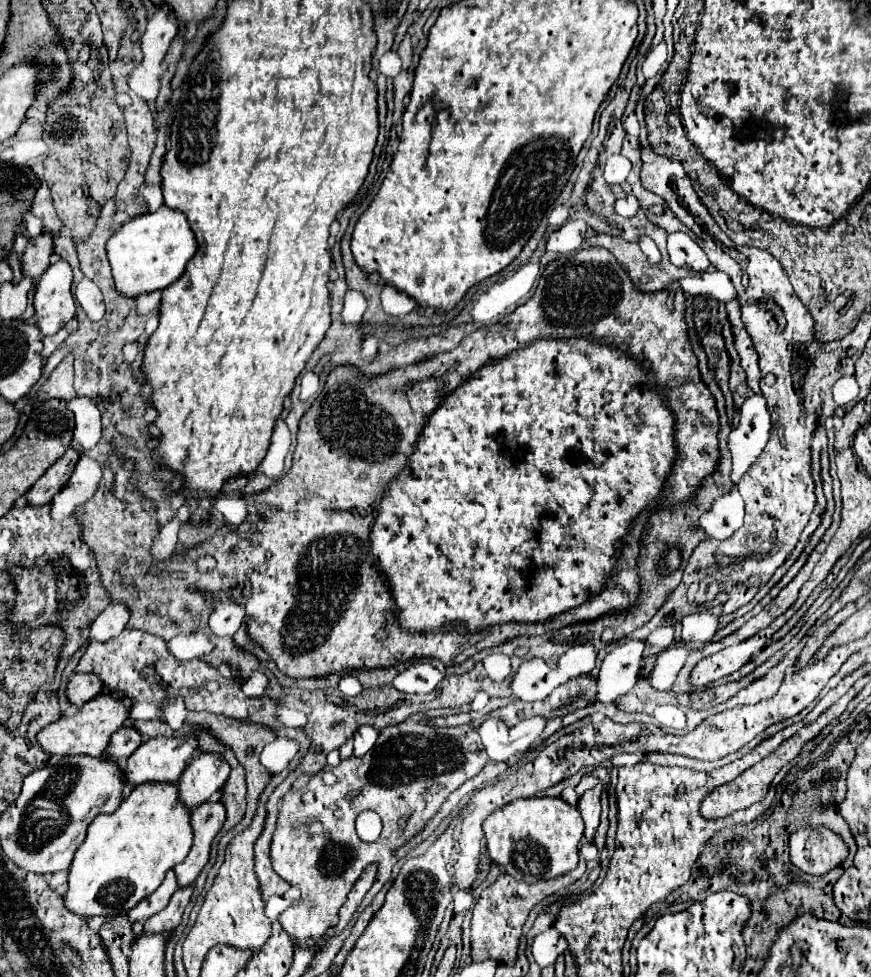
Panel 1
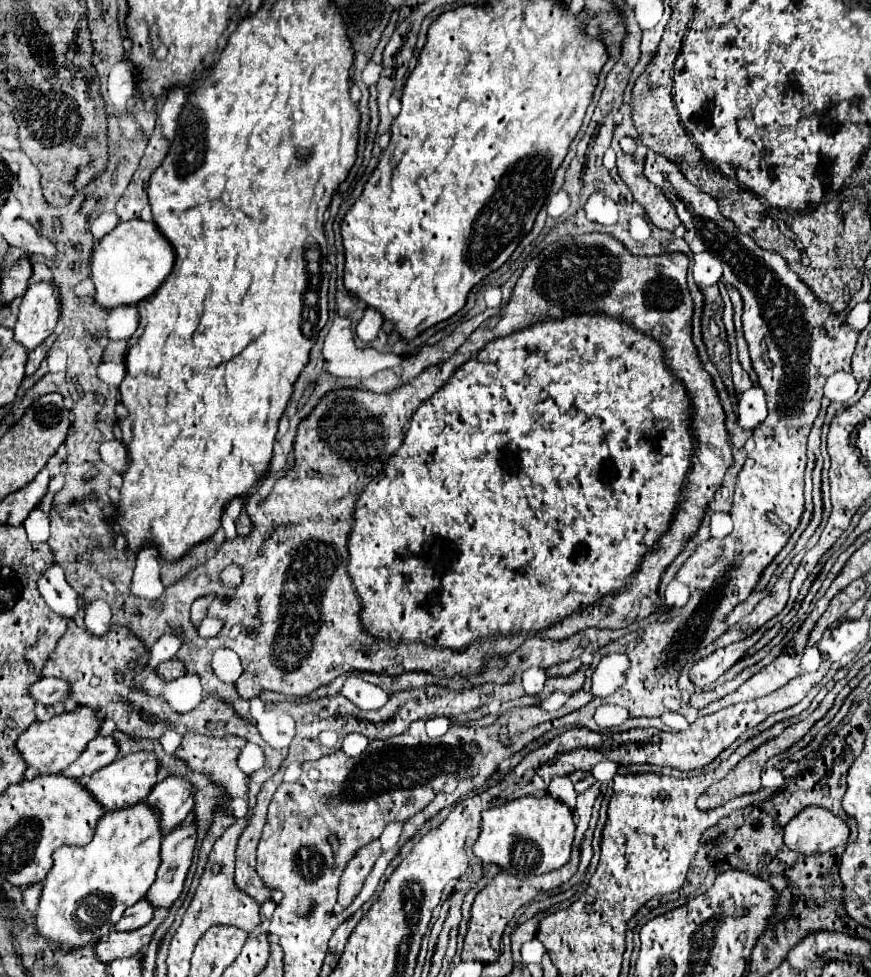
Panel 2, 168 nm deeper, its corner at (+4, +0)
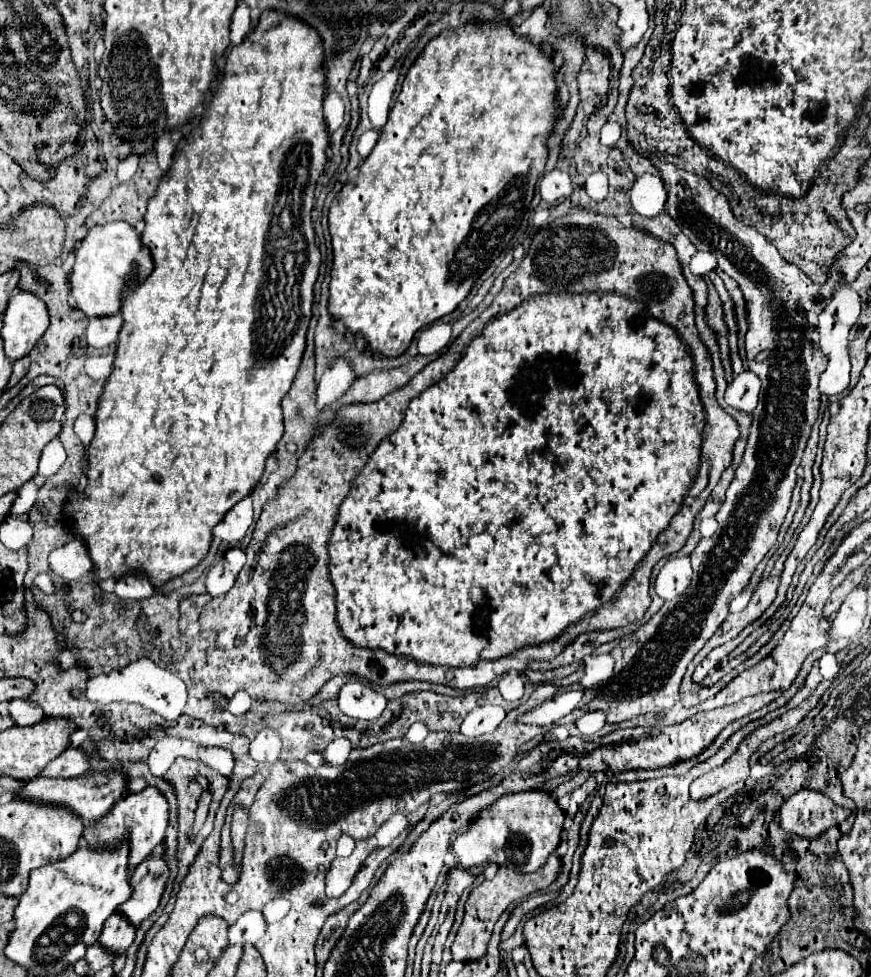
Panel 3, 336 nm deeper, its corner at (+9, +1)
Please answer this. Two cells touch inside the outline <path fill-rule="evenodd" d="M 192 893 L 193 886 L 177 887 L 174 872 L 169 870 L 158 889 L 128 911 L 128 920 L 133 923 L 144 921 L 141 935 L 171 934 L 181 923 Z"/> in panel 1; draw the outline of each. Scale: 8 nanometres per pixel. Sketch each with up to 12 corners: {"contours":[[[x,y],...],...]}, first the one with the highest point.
{"contours":[[[172,870],[164,882],[137,907],[129,921],[146,921],[165,909],[176,892]],[[193,886],[176,889],[165,909],[144,921],[141,935],[171,934]]]}

